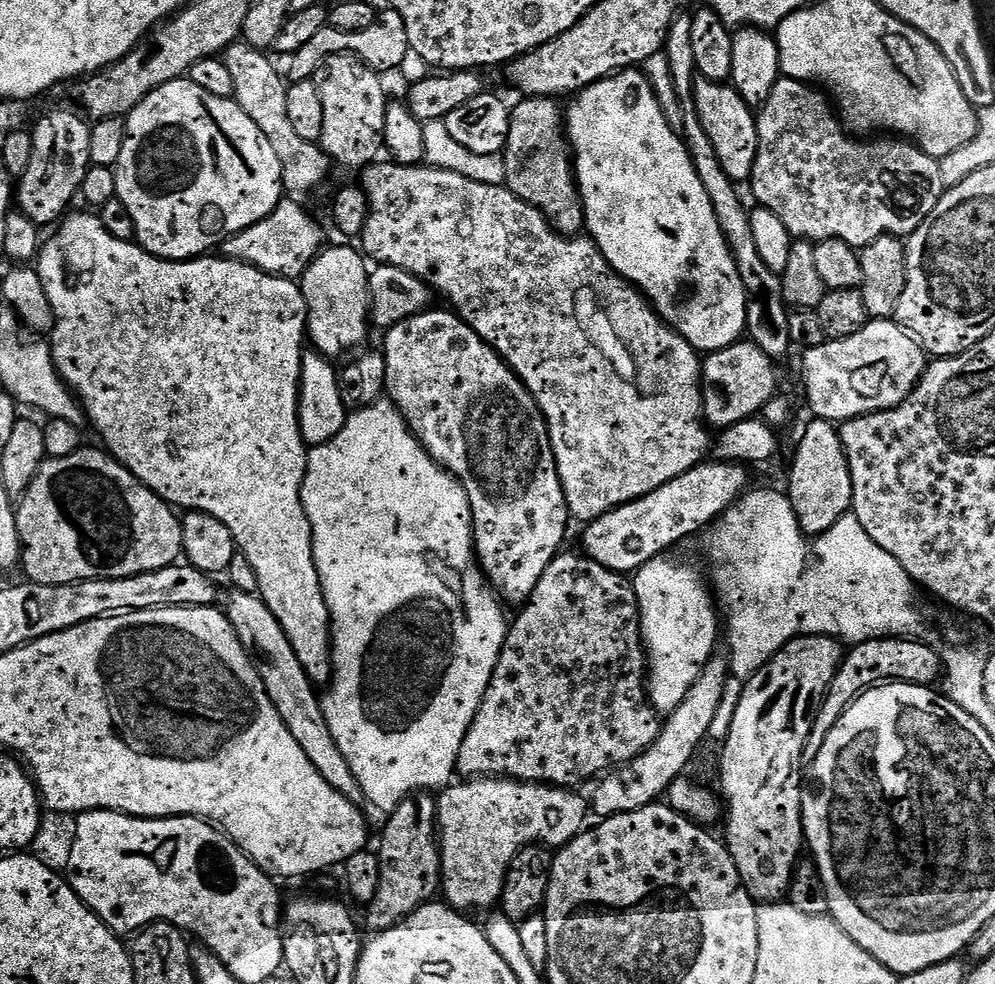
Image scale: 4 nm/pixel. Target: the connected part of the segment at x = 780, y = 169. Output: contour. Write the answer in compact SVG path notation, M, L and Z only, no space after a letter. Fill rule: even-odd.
M787 78L777 80L770 98L766 98L766 102L759 105L756 112L756 129L758 130L758 158L754 162L750 181L752 196L756 199L755 203L759 207L770 210L770 214L778 214L778 219L781 220L782 226L786 226L793 241L841 240L850 245L851 248L862 250L870 242L886 235L907 238L918 230L918 226L922 226L924 219L931 214L934 206L938 206L938 202L945 194L946 189L942 182L939 160L935 160L933 156L927 156L921 148L916 147L915 143L904 138L884 138L888 140L876 140L873 144L863 144L860 141L863 139L853 138L848 129L844 127L839 115L830 103L829 97L823 91L817 90L811 84L805 84L802 80L789 80Z

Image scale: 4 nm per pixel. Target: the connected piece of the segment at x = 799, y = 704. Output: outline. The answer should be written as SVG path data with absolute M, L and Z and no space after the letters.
M797 635L795 640L791 640L779 654L773 656L764 667L756 671L752 676L747 677L744 689L740 692L740 697L736 700L736 709L732 712L732 721L728 724L728 737L724 740L724 749L720 752L720 784L724 787L724 792L728 795L728 804L726 800L726 820L728 816L728 836L726 835L726 843L728 845L728 853L734 858L734 866L738 866L738 874L742 878L744 888L752 899L757 902L780 902L787 897L788 887L792 881L792 875L796 869L796 865L802 859L800 847L805 847L804 838L804 819L802 818L802 765L804 764L804 751L806 750L806 742L812 733L812 723L816 720L818 710L824 704L824 697L828 694L828 687L832 685L832 679L836 676L836 671L840 668L842 659L842 647L839 639L831 636L806 636Z

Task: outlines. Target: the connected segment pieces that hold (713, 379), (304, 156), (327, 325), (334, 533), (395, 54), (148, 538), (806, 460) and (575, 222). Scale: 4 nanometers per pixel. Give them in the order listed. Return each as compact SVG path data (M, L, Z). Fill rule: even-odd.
M737 342L728 348L707 353L702 360L705 421L713 429L723 430L763 413L766 402L770 402L778 392L776 368L777 361L751 342Z
M237 42L232 44L224 53L222 59L226 70L234 77L235 101L252 121L258 125L258 130L266 134L274 154L278 154L278 162L282 162L282 182L284 191L289 197L300 198L303 192L312 192L328 176L328 171L334 168L319 143L302 138L294 130L286 110L286 94L289 81L280 77L278 69L272 65L267 51L251 48L250 45Z
M325 247L302 277L308 307L306 336L311 347L322 356L337 358L343 352L351 353L368 336L372 311L368 293L370 268L365 257L357 249L356 252L352 248Z
M391 399L355 409L337 436L309 451L308 469L300 493L312 527L314 562L332 616L332 678L326 688L328 693L322 696L326 722L330 725L330 734L334 734L334 742L338 742L338 750L342 750L350 770L354 770L354 778L358 778L358 786L362 786L368 804L383 814L391 814L409 796L425 790L443 790L453 783L462 738L466 738L466 730L470 730L474 714L478 714L478 706L490 686L490 678L508 637L510 616L504 613L501 597L490 587L476 559L472 507L466 490L459 480L434 462Z
M384 10L377 15L374 26L366 26L366 30L357 32L343 32L331 26L318 30L318 35L311 42L306 42L302 50L291 57L293 81L311 80L325 67L330 56L355 56L364 61L368 67L374 69L378 74L392 72L395 68L403 66L410 60L410 49L406 38L406 22L402 22L402 14L391 10Z
M81 450L66 458L48 458L38 470L38 474L30 482L23 496L19 497L15 509L16 525L20 535L20 564L29 581L33 584L74 584L77 580L117 580L130 578L134 574L146 574L150 570L162 570L166 566L177 563L184 551L184 525L177 509L165 502L161 496L154 494L130 469L115 460L107 451L87 452Z
M812 418L809 421L800 436L796 458L788 472L786 495L804 535L815 538L831 530L842 517L851 513L854 486L839 427L831 420Z
M530 96L511 109L510 134L504 147L504 184L522 202L534 206L562 236L569 238L585 231L584 203L576 185L574 153L566 135L566 116L555 99Z

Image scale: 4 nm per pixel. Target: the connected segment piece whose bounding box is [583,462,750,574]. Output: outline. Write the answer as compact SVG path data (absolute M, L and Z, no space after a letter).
M705 462L678 474L674 482L658 486L650 494L615 508L583 529L583 551L615 572L635 574L655 556L663 556L675 544L695 532L711 529L720 517L749 491L749 469L743 464Z

